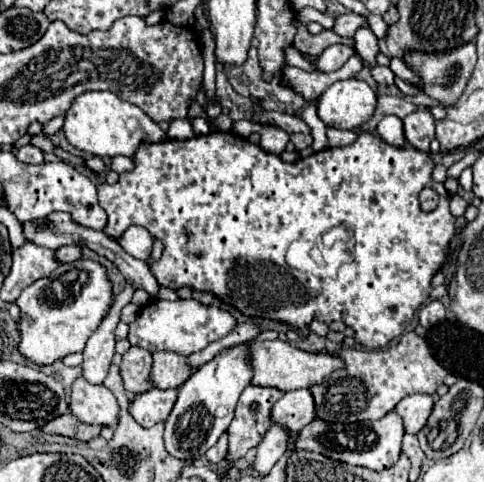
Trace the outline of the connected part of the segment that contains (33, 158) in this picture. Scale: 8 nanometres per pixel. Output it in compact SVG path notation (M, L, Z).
M32 144L22 146L22 148L16 152L16 158L18 158L20 162L26 162L26 164L42 164L42 162L44 162L44 154L42 154L36 146L32 146Z

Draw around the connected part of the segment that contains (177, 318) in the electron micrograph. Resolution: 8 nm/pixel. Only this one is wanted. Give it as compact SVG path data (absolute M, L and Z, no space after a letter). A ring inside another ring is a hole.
M154 300L148 306L144 306L138 318L130 324L128 340L132 346L140 346L148 352L168 350L168 352L178 352L188 356L192 352L200 352L210 342L220 340L234 326L236 326L234 318L216 306L202 306L196 300L176 300L176 302Z

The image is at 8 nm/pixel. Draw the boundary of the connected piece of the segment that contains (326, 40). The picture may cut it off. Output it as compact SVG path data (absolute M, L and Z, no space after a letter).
M296 22L296 28L298 28L298 34L296 34L296 40L294 40L294 48L298 48L302 54L308 54L308 56L314 56L314 58L318 58L332 44L346 44L346 46L352 46L352 48L356 46L354 38L342 38L334 30L324 30L320 34L312 36L312 34L308 34L308 30L302 22Z

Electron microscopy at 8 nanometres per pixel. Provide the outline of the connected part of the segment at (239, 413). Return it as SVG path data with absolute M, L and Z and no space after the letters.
M252 384L244 388L236 406L236 416L228 426L228 454L232 458L240 458L258 446L266 430L272 426L270 406L280 396L282 392L276 388L262 388Z

